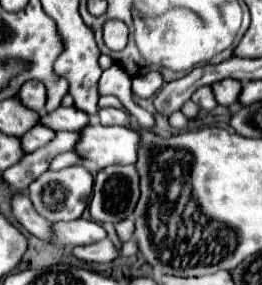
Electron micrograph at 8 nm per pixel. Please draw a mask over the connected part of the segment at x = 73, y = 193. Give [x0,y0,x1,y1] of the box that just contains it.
[28,165,92,221]

